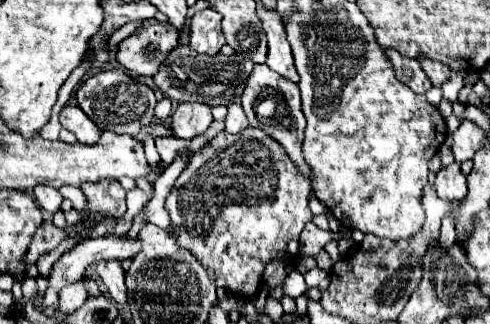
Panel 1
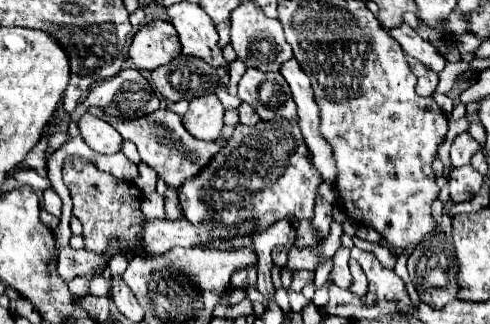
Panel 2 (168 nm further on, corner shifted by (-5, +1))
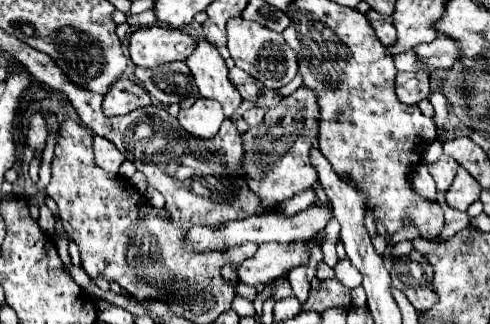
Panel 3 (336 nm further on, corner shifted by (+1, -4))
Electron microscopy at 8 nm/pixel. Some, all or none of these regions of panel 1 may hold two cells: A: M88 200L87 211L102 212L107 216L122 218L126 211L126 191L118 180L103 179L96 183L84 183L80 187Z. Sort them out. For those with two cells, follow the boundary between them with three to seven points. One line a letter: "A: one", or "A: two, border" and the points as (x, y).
A: one

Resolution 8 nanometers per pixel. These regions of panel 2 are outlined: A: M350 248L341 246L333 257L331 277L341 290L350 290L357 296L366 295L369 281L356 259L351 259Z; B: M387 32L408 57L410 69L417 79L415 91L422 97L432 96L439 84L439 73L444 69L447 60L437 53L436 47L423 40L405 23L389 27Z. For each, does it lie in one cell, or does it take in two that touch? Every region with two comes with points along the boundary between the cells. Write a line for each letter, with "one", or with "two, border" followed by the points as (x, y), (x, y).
A: two, border (350, 258), (348, 260), (350, 273), (349, 289)
B: two, border (408, 58), (410, 56), (418, 59), (438, 73)

